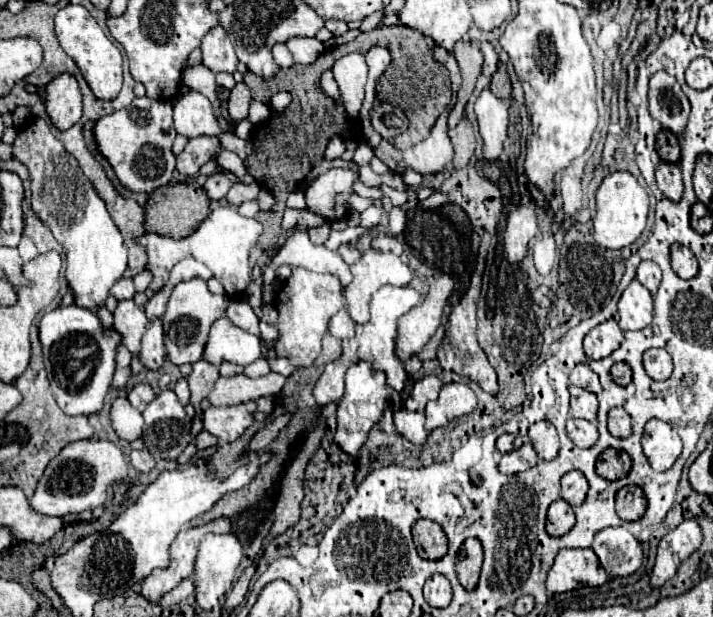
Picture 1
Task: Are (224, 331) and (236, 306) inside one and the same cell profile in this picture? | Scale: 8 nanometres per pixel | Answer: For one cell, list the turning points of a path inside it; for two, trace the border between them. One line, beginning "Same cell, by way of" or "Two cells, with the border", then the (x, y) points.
Two cells, with the border (226, 316), (230, 319), (230, 322), (234, 323), (234, 326), (240, 327), (242, 330), (247, 331), (247, 333), (252, 333), (253, 335), (260, 336)

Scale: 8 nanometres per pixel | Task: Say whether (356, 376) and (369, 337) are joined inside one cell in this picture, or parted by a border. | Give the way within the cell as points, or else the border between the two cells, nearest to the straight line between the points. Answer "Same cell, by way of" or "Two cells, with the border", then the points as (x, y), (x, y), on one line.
Two cells, with the border (348, 368), (356, 365), (359, 361), (368, 361), (375, 371), (384, 371), (386, 373), (386, 382), (390, 391)

